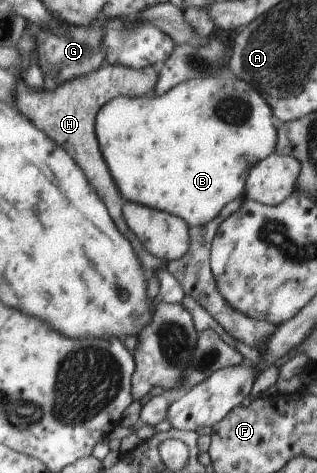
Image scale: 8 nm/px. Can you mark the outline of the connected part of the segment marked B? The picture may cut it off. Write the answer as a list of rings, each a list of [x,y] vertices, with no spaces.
[[[227,72],[209,76],[203,74],[200,78],[181,82],[162,96],[150,95],[149,97],[138,98],[117,96],[108,102],[109,105],[105,105],[105,109],[100,109],[101,117],[96,117],[96,137],[101,137],[100,148],[105,149],[104,160],[109,161],[108,168],[116,180],[116,185],[120,188],[120,193],[127,201],[148,205],[150,208],[163,210],[183,218],[190,227],[208,224],[211,220],[215,220],[233,200],[243,199],[248,175],[252,171],[252,167],[264,160],[268,155],[276,152],[278,123],[273,115],[273,110],[258,90],[254,90],[248,82],[236,78]]]

